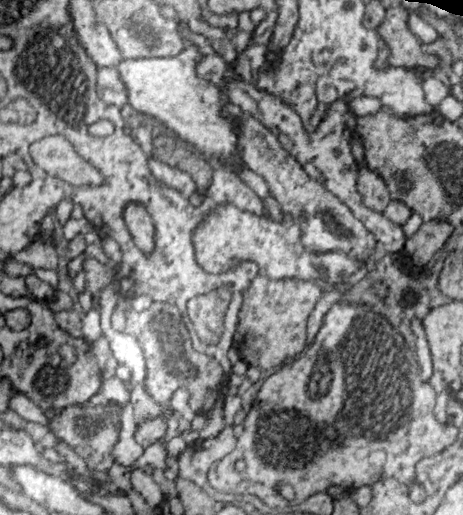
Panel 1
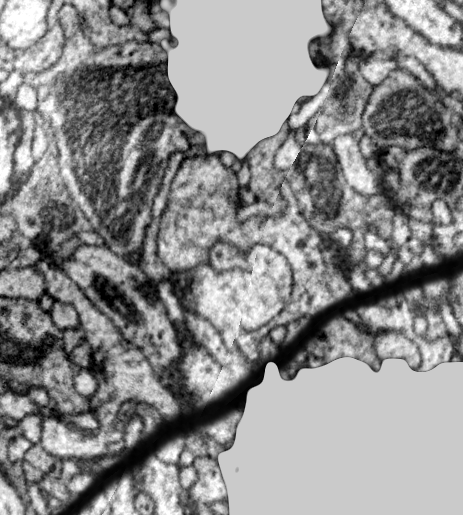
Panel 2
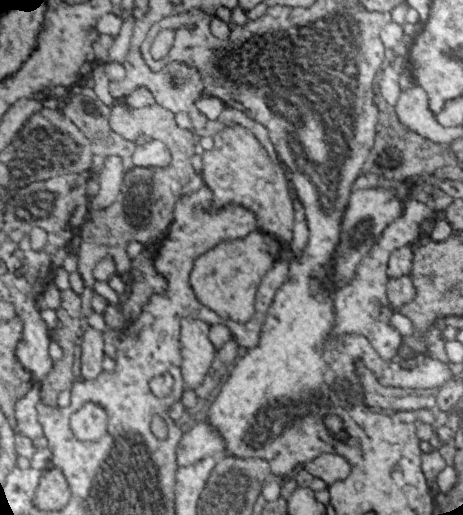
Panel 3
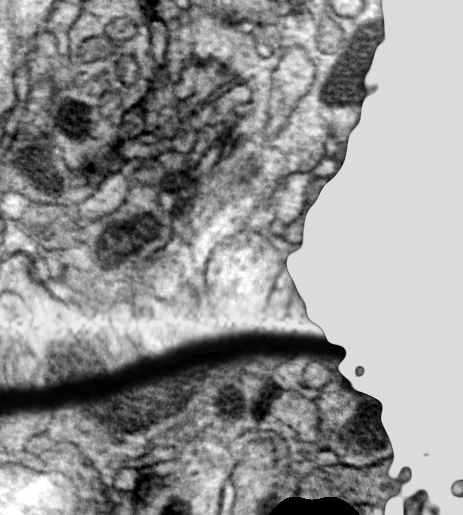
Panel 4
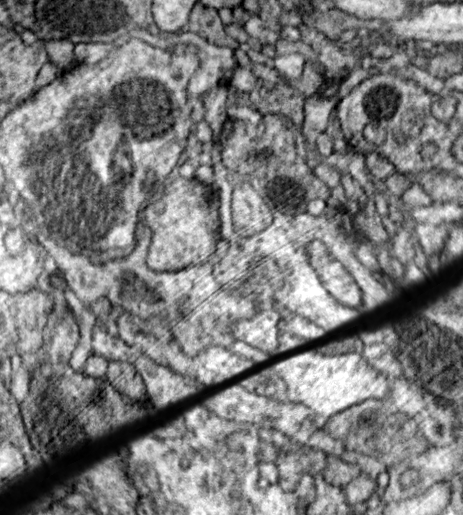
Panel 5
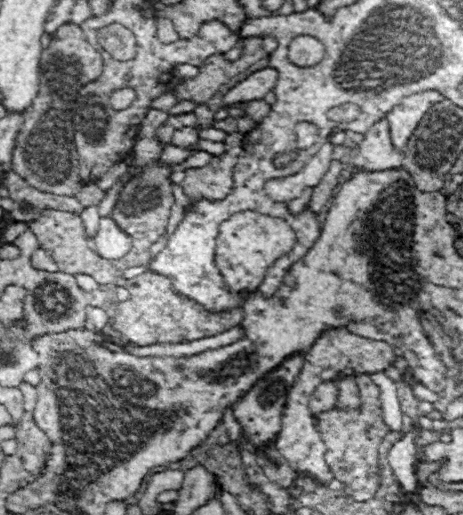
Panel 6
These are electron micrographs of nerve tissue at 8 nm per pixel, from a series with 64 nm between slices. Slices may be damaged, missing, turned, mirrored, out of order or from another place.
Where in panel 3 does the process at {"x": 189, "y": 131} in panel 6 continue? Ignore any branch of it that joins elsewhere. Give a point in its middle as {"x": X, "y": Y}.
{"x": 105, "y": 269}

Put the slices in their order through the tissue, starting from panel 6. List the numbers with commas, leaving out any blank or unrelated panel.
6, 3, 2, 4, 1, 5

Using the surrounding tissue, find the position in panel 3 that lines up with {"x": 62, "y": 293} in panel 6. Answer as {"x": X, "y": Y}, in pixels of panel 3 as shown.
{"x": 178, "y": 92}

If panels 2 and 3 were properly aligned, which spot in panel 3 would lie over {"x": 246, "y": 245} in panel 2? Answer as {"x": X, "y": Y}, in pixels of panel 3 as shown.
{"x": 210, "y": 222}

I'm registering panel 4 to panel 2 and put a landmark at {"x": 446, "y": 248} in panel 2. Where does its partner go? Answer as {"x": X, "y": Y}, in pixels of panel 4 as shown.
{"x": 143, "y": 90}

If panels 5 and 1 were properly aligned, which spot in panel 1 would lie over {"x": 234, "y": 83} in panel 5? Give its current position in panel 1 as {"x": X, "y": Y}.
{"x": 188, "y": 443}

